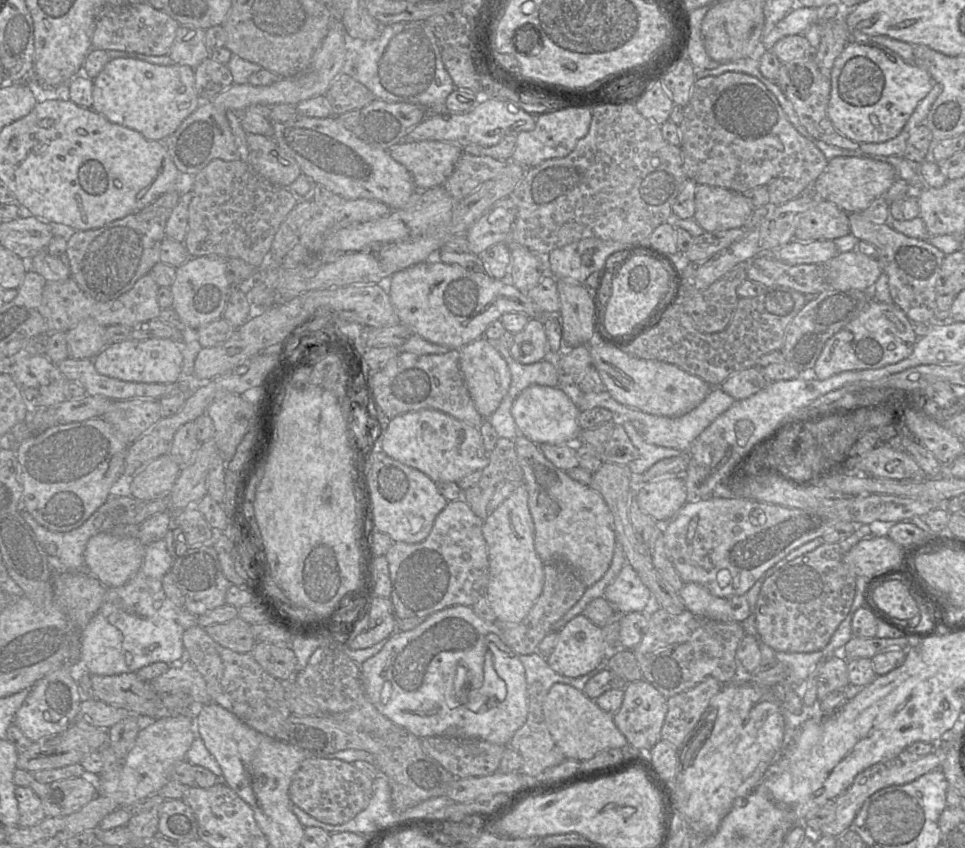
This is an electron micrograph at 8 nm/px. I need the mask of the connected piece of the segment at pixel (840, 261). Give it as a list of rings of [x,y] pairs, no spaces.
[[[860,251],[838,253],[826,265],[827,287],[847,290],[871,290],[883,272],[877,258]]]

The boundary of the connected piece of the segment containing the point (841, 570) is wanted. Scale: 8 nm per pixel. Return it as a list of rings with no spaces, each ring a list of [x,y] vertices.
[[[857,525],[855,532],[846,539],[836,543],[824,543],[788,562],[769,577],[761,587],[754,611],[760,639],[775,652],[815,652],[823,649],[848,615],[856,594],[858,576],[843,563],[843,556],[870,534],[869,525]]]

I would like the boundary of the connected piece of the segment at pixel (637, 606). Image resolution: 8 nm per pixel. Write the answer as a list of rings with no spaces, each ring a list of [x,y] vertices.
[[[627,562],[620,573],[604,592],[603,596],[617,614],[647,612],[654,607],[651,591]]]

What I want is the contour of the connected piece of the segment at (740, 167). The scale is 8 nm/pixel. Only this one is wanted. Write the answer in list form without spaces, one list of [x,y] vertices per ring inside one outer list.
[[[725,72],[696,80],[678,126],[684,171],[687,178],[698,185],[719,186],[740,193],[767,185],[776,178],[791,178],[813,185],[829,161],[814,143],[794,128],[776,96],[760,80],[745,73]]]

